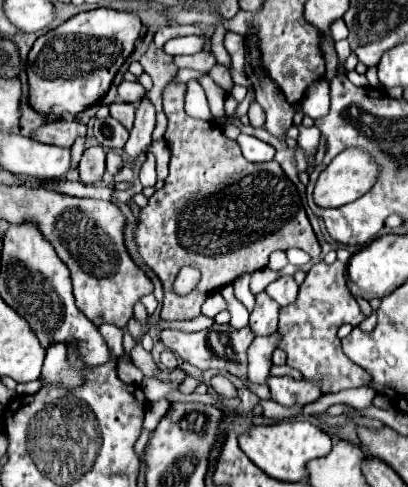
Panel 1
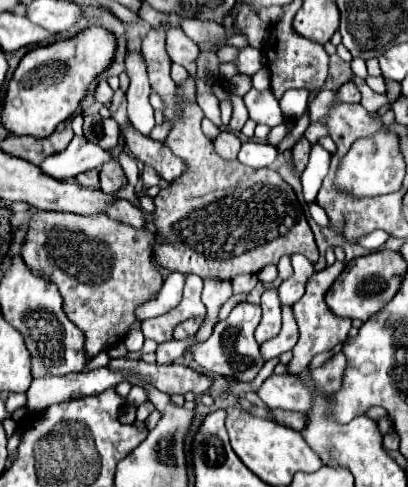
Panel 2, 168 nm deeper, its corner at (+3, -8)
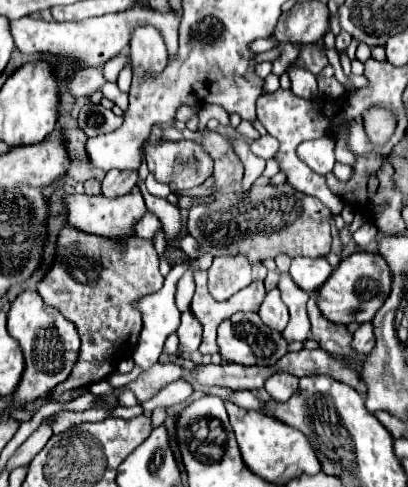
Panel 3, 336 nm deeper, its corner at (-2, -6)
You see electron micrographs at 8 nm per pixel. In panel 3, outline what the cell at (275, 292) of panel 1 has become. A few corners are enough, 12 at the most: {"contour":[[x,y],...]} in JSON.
{"contour":[[297,256],[291,262],[293,282],[317,290],[333,272],[327,258]]}

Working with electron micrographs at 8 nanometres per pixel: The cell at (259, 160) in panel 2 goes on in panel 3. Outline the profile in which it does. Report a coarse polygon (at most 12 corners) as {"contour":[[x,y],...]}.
{"contour":[[261,136],[251,144],[251,152],[263,160],[277,154],[279,142]]}

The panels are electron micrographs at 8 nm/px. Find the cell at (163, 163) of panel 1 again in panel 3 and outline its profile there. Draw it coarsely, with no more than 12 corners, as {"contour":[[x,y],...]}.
{"contour":[[147,140],[145,162],[171,192],[201,186],[211,156],[191,140]]}

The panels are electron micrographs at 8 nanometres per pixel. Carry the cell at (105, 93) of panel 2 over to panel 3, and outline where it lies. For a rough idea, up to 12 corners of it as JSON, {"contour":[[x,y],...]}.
{"contour":[[83,68],[65,84],[75,96],[91,96],[107,80],[103,68]]}

